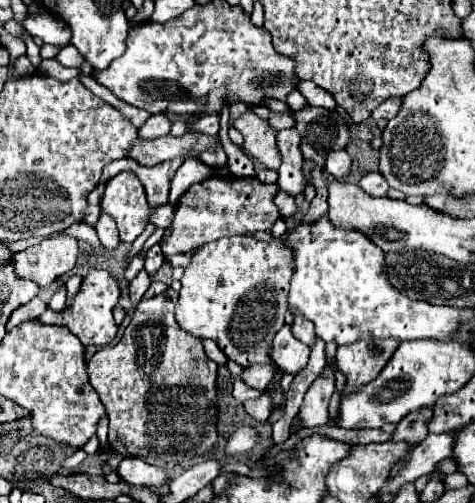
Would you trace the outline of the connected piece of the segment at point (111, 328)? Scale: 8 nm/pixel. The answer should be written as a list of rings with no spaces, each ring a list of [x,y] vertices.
[[[93,269],[87,279],[83,281],[77,297],[73,299],[73,307],[71,309],[65,309],[61,313],[53,313],[51,309],[47,309],[39,321],[45,323],[45,325],[63,325],[67,327],[85,347],[87,345],[97,345],[97,347],[103,347],[107,343],[113,341],[113,337],[117,335],[117,325],[113,321],[113,307],[117,305],[119,301],[119,287],[115,283],[115,279],[103,271],[103,269]]]

